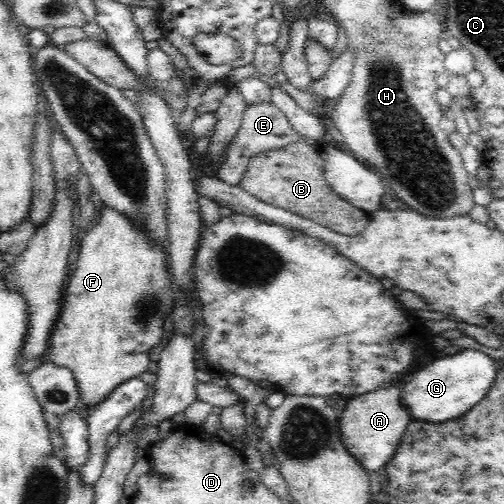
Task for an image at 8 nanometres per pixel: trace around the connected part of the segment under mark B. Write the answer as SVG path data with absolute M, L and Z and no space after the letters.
M298 141L280 150L266 150L254 156L244 172L240 186L266 204L276 205L313 220L334 232L346 236L360 234L369 223L369 213L355 208L332 190L324 176L320 148Z

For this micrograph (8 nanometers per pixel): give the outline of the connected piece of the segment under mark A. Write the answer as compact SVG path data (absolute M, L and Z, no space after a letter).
M398 380L388 388L376 388L372 392L353 397L347 401L342 413L338 413L344 447L367 471L374 472L385 468L396 454L396 449L412 420L407 408L401 404L400 393L405 382L406 380Z

